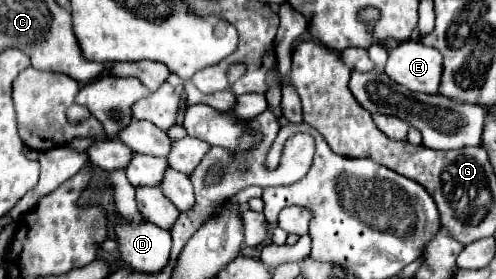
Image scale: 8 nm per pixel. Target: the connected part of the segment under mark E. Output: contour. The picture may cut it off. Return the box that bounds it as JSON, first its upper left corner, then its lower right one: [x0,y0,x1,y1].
[387,41,441,93]

